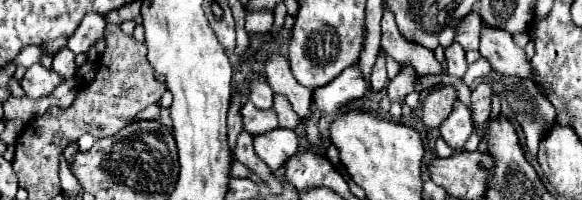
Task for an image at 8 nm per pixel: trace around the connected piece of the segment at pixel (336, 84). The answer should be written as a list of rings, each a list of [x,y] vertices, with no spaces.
[[[348,66],[332,82],[314,90],[314,104],[320,112],[336,116],[348,102],[358,100],[366,94],[366,82],[358,66]]]

